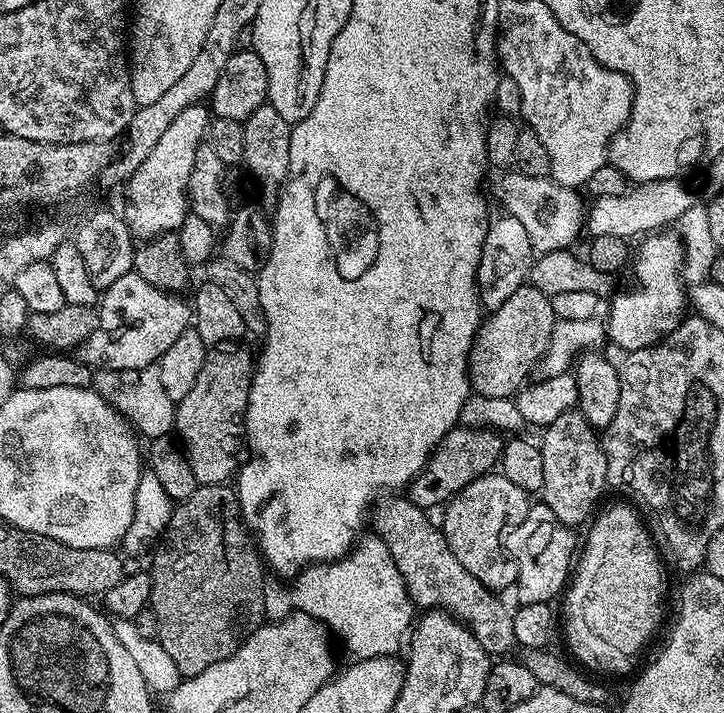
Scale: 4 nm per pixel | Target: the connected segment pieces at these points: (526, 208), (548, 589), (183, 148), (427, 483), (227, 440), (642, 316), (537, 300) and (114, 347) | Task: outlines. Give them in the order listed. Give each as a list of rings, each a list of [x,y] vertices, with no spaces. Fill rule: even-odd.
[[[515,170],[497,176],[500,177],[493,182],[492,192],[505,208],[503,211],[520,221],[529,235],[533,253],[558,252],[573,247],[576,235],[586,228],[586,200],[577,189],[562,186],[551,176],[523,176]]]
[[[536,502],[529,507],[518,532],[524,541],[521,542],[520,549],[514,552],[514,559],[518,566],[514,593],[516,592],[520,604],[552,602],[560,591],[560,595],[565,591],[574,568],[574,557],[577,555],[576,536],[572,532],[575,531],[569,525],[563,524],[554,515],[554,510],[550,510],[550,506],[546,506],[543,502]]]
[[[204,104],[186,106],[186,110],[182,110],[174,122],[170,122],[170,127],[162,130],[162,138],[158,138],[154,150],[150,150],[146,162],[142,162],[142,166],[138,166],[138,170],[134,170],[134,174],[126,181],[128,201],[122,207],[122,215],[133,237],[146,241],[163,232],[176,232],[190,215],[190,170],[194,166],[194,154],[198,146],[205,143],[209,123],[210,112]]]
[[[451,428],[428,459],[426,467],[409,484],[407,499],[424,511],[447,505],[452,497],[470,486],[470,482],[474,482],[479,476],[489,475],[499,465],[505,443],[505,437],[490,428]]]
[[[231,340],[230,342],[222,342],[221,344],[211,345],[205,354],[205,360],[202,362],[202,368],[198,371],[198,378],[194,381],[194,386],[191,387],[190,392],[186,397],[176,404],[176,423],[174,425],[175,435],[178,437],[179,443],[184,450],[184,456],[190,462],[190,470],[194,470],[194,478],[197,485],[201,484],[228,484],[229,481],[237,475],[238,472],[238,459],[236,455],[241,455],[242,441],[245,439],[244,434],[244,415],[246,414],[246,406],[250,398],[250,386],[252,385],[252,370],[254,367],[253,353],[248,353],[246,349],[240,348],[241,346],[237,341]]]
[[[648,234],[639,241],[640,257],[636,260],[637,292],[617,291],[611,297],[612,305],[606,315],[606,336],[625,353],[642,350],[669,336],[685,319],[686,284],[682,279],[684,270],[684,245],[679,235]]]
[[[533,284],[520,286],[498,309],[480,323],[468,355],[471,391],[486,398],[510,398],[525,385],[532,368],[548,349],[556,317],[552,299]]]
[[[134,270],[122,274],[122,278],[114,282],[114,286],[103,289],[102,299],[98,304],[100,326],[85,344],[80,345],[78,359],[92,370],[105,368],[119,372],[135,372],[137,368],[153,367],[182,333],[190,328],[189,305],[187,308],[180,299],[179,295],[158,290],[158,286],[150,286],[150,282],[146,282],[146,278],[142,278]]]

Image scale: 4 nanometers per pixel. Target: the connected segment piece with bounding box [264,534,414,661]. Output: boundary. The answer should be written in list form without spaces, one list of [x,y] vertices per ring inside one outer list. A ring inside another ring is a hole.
[[[361,535],[348,555],[327,564],[313,564],[305,568],[289,584],[292,585],[288,589],[280,588],[277,592],[269,591],[265,595],[265,617],[286,616],[292,609],[305,612],[307,616],[313,616],[314,619],[320,621],[337,641],[340,639],[344,643],[344,648],[352,655],[353,661],[369,660],[379,656],[396,656],[399,653],[400,643],[403,640],[405,643],[413,627],[414,605],[407,594],[406,582],[403,581],[398,568],[394,566],[394,557],[386,547],[386,542],[382,542],[382,538],[378,535]]]

